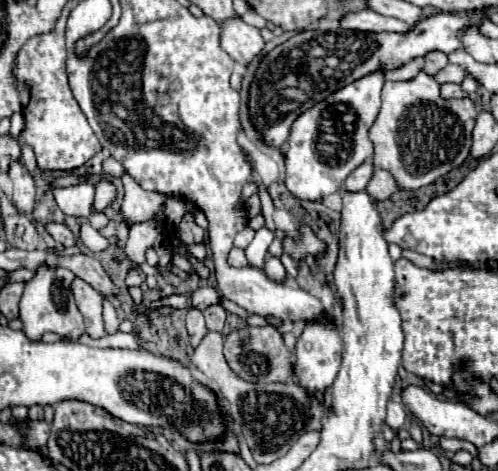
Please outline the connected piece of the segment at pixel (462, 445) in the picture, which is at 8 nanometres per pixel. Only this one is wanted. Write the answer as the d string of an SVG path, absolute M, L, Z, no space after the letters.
M440 437L440 447L446 449L446 451L452 451L452 453L456 453L456 451L460 451L460 449L468 451L466 441L462 441L462 439L446 439L446 437Z

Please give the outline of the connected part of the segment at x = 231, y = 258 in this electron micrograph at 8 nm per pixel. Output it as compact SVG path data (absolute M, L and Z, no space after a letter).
M232 249L230 251L230 255L228 255L228 263L232 265L232 267L248 267L248 259L246 259L246 255L244 255L244 251L242 249Z

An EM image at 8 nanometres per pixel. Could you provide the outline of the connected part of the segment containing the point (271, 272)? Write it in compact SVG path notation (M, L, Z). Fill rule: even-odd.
M268 257L266 263L262 265L262 271L270 281L276 281L276 283L286 279L286 269L278 257Z

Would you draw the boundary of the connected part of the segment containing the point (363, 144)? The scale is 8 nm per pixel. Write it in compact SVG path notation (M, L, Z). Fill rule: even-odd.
M376 71L372 75L366 75L336 93L332 93L328 99L316 103L312 109L304 111L290 129L288 137L288 149L286 149L286 187L290 193L294 193L300 199L308 201L320 201L322 197L336 193L344 179L362 165L372 155L372 141L368 139L368 129L372 127L378 111L380 111L380 91L384 85L384 73Z

